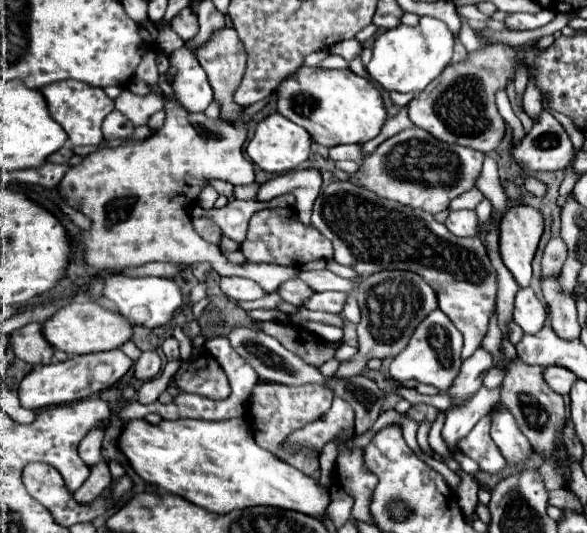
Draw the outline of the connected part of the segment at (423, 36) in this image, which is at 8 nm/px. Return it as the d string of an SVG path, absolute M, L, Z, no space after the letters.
M420 17L420 23L416 27L398 25L390 31L382 31L374 41L374 55L366 69L372 79L386 91L420 93L452 61L454 41L456 37L446 23L432 17Z

